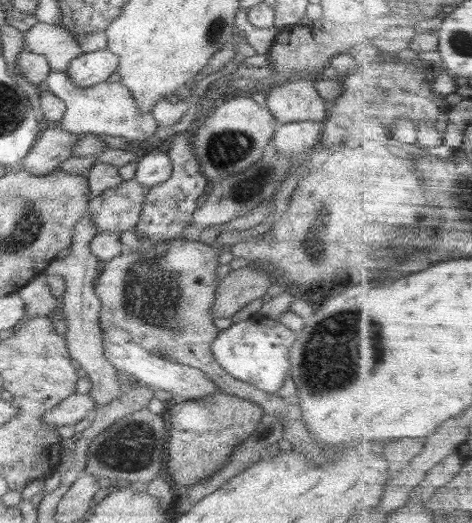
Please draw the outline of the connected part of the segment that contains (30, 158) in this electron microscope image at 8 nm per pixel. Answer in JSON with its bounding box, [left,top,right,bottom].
[20,125,77,174]

